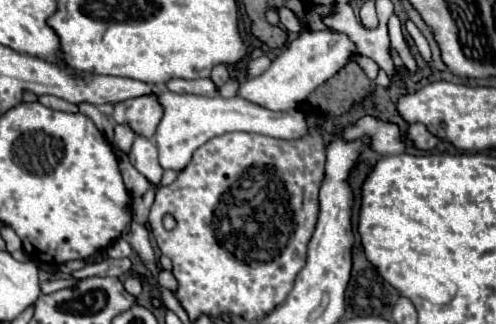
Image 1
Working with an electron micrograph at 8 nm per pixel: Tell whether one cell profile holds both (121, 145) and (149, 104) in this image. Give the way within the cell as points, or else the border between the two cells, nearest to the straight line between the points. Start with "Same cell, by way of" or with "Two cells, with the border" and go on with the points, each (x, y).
Two cells, with the border (115, 123), (129, 125), (137, 133), (137, 136)

